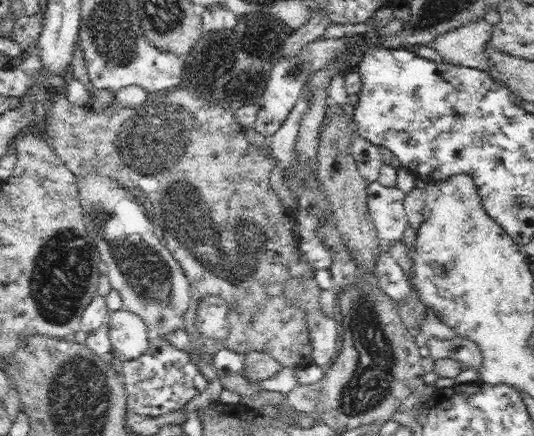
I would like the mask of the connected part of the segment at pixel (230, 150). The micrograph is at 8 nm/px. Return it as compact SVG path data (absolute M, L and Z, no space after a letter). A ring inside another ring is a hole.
M176 87L174 91L161 90L158 93L149 93L147 101L140 103L134 107L121 107L118 103L109 103L108 107L100 113L93 113L88 106L80 107L78 105L73 105L68 102L66 98L66 93L64 90L55 90L53 94L48 99L47 105L47 119L45 125L42 127L40 136L44 139L48 145L52 146L54 154L58 156L69 167L73 172L73 175L84 176L90 174L90 172L100 172L108 178L112 178L118 187L126 189L140 189L144 193L148 193L146 197L152 201L152 211L158 211L156 217L158 217L158 223L162 225L164 229L164 237L166 237L166 247L174 259L178 261L188 284L190 284L190 303L188 305L187 311L184 313L184 331L188 334L190 338L190 346L188 353L190 355L190 361L194 362L204 376L208 383L212 382L212 379L216 376L215 369L211 365L212 355L217 352L218 349L226 347L232 351L244 354L246 351L262 351L268 352L272 357L276 358L283 367L298 369L303 366L312 364L312 346L310 345L310 340L308 339L308 323L306 320L306 314L302 308L290 305L286 294L284 294L284 285L288 279L292 277L298 277L298 275L309 275L309 277L315 277L315 269L300 258L298 254L298 240L296 240L296 228L294 228L294 217L292 213L288 212L280 198L271 189L270 186L270 174L272 169L274 169L275 162L268 155L266 149L260 149L248 142L246 139L245 129L242 128L235 119L235 110L231 107L224 107L220 103L212 103L204 101L204 99L198 99L192 91L188 89L180 89ZM204 295L221 295L221 298L225 300L229 307L229 317L230 317L230 331L228 331L227 338L224 341L214 341L212 338L206 338L202 336L200 332L197 331L195 327L195 317L196 309L198 309L198 303L204 299Z

